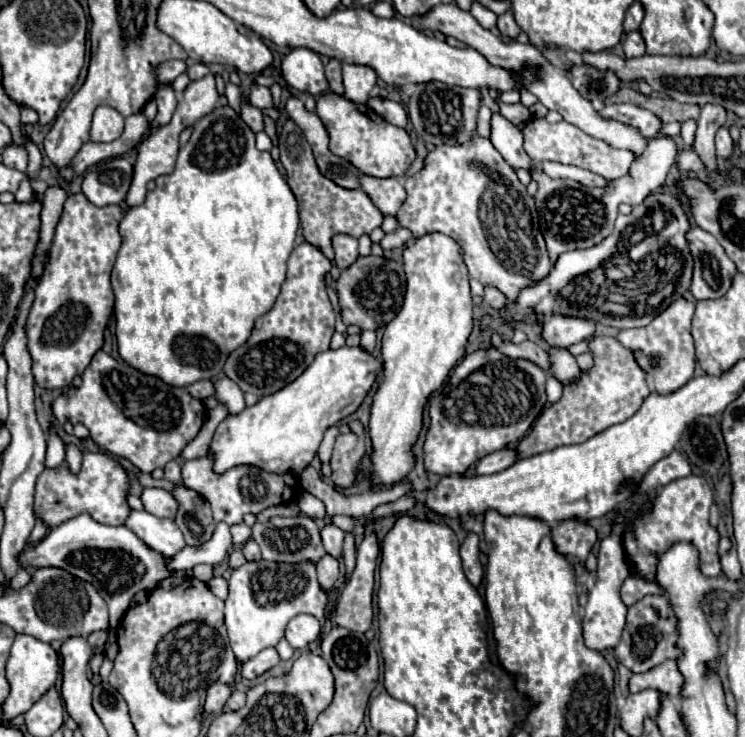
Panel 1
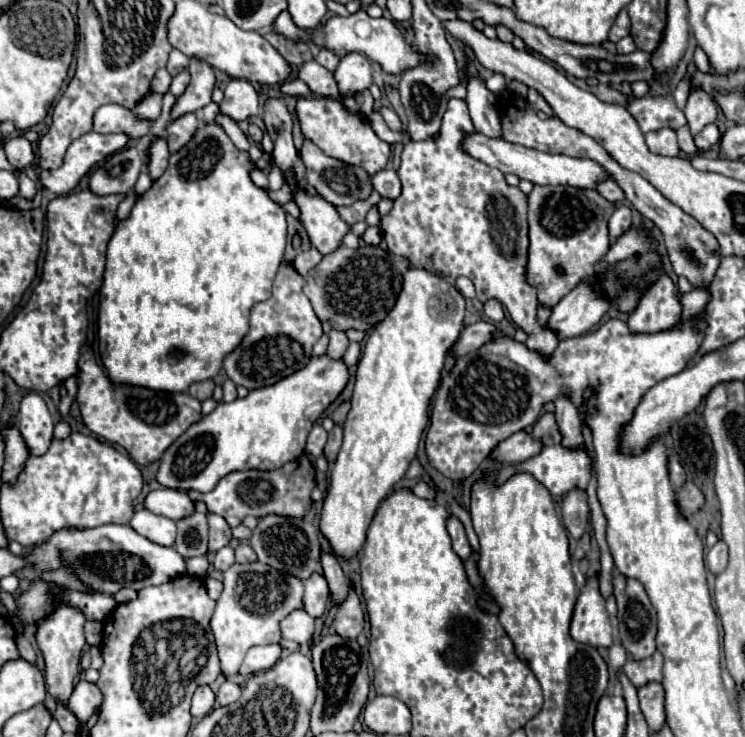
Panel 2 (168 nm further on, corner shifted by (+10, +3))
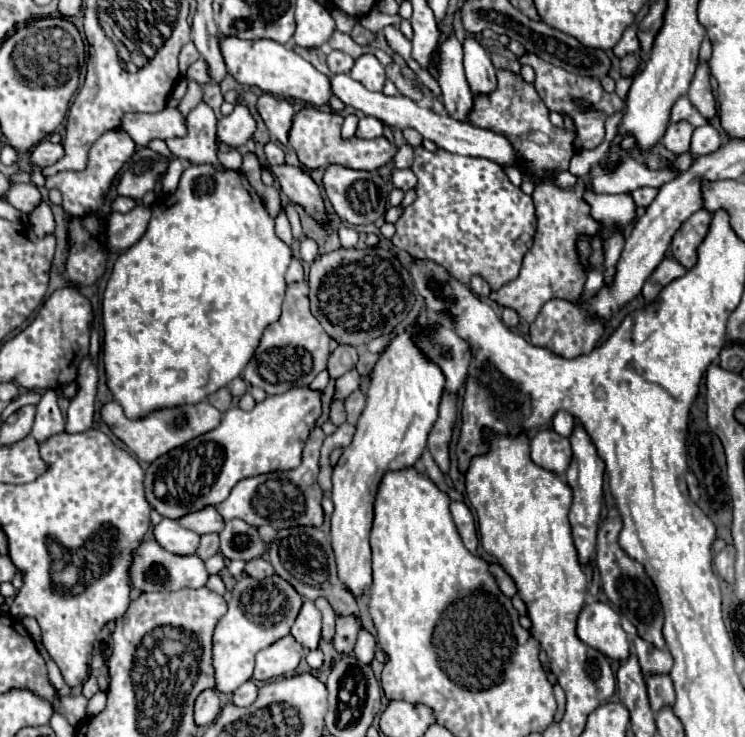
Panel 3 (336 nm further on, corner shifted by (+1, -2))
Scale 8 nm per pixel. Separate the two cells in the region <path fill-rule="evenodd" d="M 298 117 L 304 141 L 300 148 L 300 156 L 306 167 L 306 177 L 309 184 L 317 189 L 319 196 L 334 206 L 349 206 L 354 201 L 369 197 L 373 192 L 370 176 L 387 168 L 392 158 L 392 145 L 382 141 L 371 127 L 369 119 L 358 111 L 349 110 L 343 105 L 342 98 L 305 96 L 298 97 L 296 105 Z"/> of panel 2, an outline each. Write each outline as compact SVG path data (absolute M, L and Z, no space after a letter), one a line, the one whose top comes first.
M314 95L298 97L295 112L304 138L313 141L328 157L362 167L369 176L390 164L392 145L377 137L369 119L358 111L349 110L343 105L342 98Z
M304 138L300 148L300 156L306 167L308 183L317 189L319 196L324 197L325 201L334 206L349 206L354 201L366 199L373 192L370 176L365 172L365 169L328 157L310 139Z

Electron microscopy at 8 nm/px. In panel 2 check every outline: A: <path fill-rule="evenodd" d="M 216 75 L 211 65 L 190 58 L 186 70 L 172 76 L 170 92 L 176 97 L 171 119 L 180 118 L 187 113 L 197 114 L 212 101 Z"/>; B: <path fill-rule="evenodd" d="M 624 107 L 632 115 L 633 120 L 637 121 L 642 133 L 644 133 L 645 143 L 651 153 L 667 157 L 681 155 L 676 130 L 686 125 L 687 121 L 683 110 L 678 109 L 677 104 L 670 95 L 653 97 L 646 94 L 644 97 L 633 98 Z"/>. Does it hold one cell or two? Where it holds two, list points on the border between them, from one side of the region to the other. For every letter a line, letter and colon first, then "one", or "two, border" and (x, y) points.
A: two, border (186, 70), (189, 74), (189, 82), (184, 91), (176, 97)
B: two, border (675, 130), (668, 127), (658, 128), (644, 134)

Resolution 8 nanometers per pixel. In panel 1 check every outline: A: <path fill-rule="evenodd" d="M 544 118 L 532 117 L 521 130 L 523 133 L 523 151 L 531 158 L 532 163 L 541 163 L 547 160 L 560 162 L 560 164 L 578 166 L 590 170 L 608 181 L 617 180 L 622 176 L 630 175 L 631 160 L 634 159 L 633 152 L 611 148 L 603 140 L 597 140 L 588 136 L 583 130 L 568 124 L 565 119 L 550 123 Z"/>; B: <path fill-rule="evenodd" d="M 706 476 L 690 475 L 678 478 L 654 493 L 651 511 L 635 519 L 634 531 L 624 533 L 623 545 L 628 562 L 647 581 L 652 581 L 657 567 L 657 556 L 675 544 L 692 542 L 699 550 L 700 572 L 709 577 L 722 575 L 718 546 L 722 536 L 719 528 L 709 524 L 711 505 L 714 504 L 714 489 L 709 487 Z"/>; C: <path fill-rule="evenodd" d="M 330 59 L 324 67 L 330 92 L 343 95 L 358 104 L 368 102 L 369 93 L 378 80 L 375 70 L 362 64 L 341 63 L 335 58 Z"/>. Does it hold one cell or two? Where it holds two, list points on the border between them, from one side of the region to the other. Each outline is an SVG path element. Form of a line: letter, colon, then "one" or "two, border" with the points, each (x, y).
A: one
B: one
C: two, border (342, 63), (341, 79), (342, 94)

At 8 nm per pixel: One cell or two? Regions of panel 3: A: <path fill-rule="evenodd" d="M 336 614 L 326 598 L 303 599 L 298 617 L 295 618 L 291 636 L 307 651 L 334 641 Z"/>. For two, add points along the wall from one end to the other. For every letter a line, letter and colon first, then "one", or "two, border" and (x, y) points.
A: two, border (313, 600), (321, 616), (320, 640), (322, 643)

